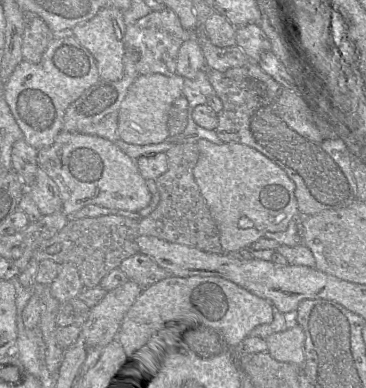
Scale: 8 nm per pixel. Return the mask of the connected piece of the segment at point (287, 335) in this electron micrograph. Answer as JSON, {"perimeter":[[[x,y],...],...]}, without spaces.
{"perimeter":[[[291,312],[286,317],[288,317],[291,327],[265,339],[268,353],[277,361],[295,364],[301,368],[305,363],[305,332],[296,322],[296,312]]]}

